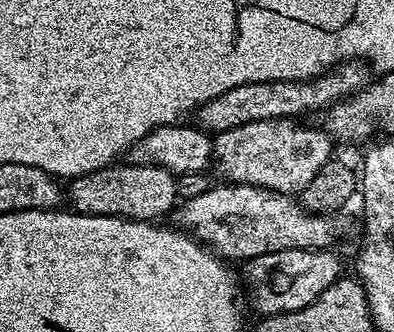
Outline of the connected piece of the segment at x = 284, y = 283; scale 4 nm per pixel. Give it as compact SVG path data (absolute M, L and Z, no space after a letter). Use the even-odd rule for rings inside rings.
M287 249L246 262L243 283L253 290L253 307L258 316L282 315L311 305L323 289L342 278L341 259L335 252L333 249Z

